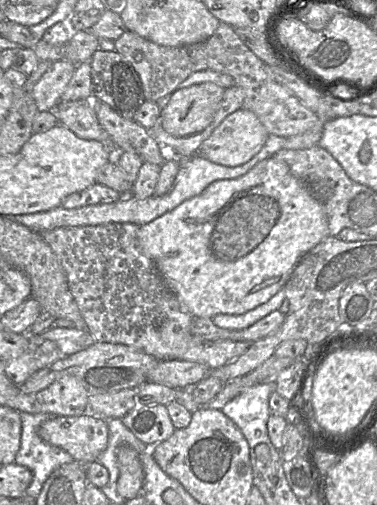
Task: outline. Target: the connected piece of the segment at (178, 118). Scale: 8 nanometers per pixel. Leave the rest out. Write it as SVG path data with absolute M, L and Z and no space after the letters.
M206 82L174 91L161 103L162 128L175 137L202 132L213 121L225 89Z

